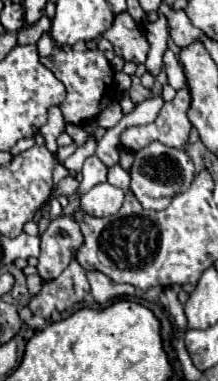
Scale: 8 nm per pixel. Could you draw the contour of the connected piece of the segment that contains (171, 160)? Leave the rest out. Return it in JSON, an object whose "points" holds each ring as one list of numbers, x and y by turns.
{"points":[[151,142,149,146,141,148,135,154,135,162,131,166,131,192,135,194,135,198,145,206,145,208,153,208,155,210,155,200,157,198,173,198,175,194,181,192,181,184,183,184,183,172,181,172,181,156,183,152,179,148,171,148,165,146,161,142]]}

